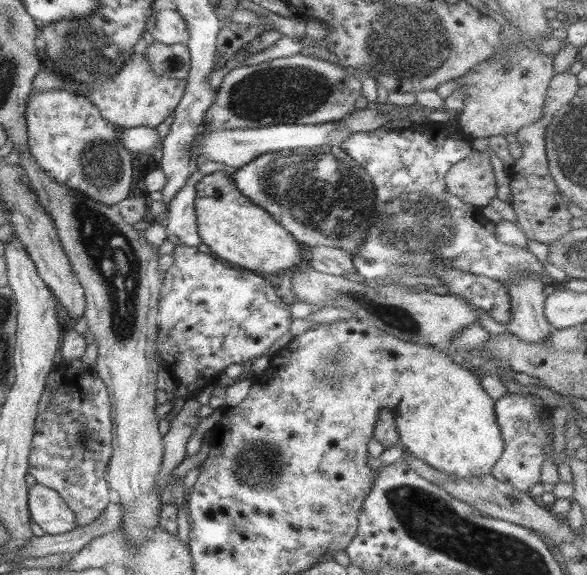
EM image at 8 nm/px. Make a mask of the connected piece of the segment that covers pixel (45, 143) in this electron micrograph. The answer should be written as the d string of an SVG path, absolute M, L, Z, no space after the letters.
M46 90L45 92L38 92L37 94L30 95L27 100L27 108L25 112L25 121L28 134L28 147L32 158L37 161L43 172L46 172L55 182L58 182L61 186L68 186L71 190L76 190L79 194L82 194L85 198L96 200L105 206L115 206L121 200L129 198L131 194L131 182L133 182L133 158L136 154L127 150L127 147L121 142L121 139L117 139L119 135L119 128L108 122L99 112L99 109L83 94L75 94L72 91L63 90Z

